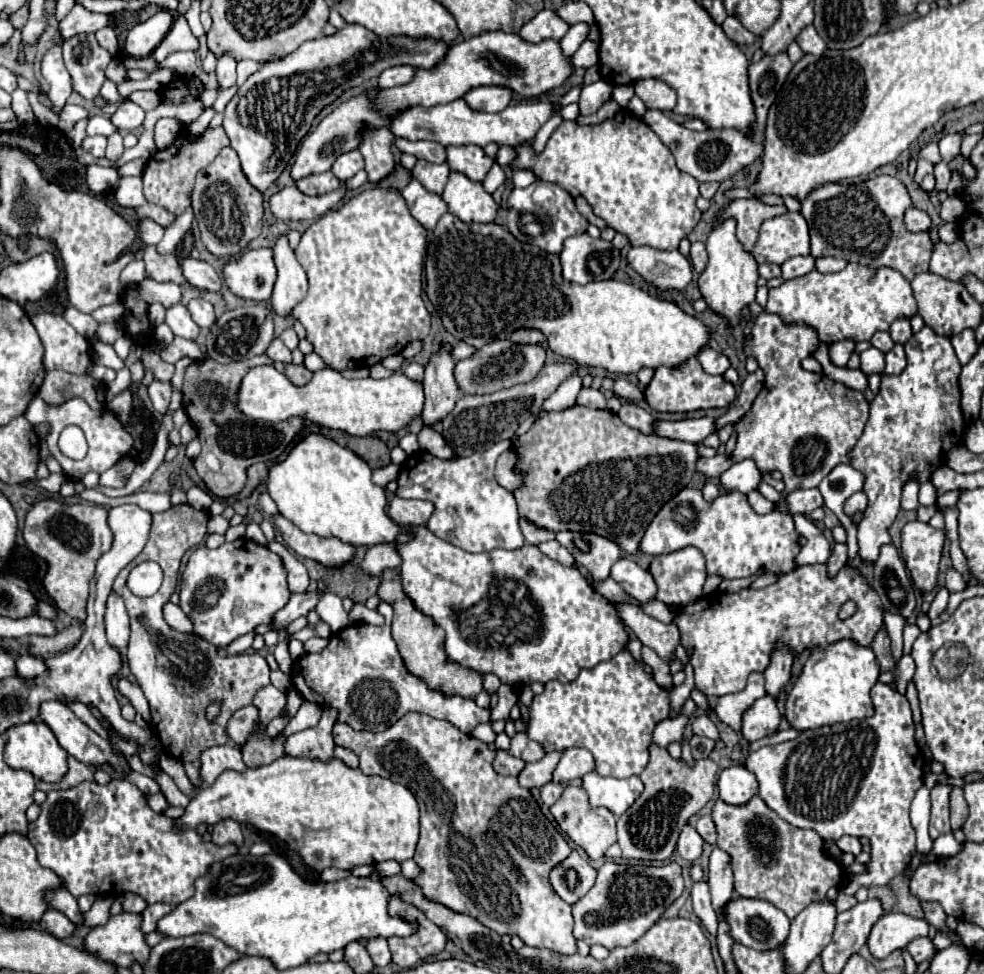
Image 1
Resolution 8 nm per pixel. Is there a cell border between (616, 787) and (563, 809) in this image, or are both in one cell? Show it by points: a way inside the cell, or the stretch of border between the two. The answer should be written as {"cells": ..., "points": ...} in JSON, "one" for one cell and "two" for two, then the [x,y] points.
{"cells":"two","points":[[579,783],[588,795],[590,806],[594,808],[607,808],[617,817]]}

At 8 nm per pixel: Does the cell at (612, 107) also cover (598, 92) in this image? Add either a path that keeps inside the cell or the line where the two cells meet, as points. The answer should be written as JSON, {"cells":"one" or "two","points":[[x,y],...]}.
{"cells":"two","points":[[581,115],[591,116],[592,114],[595,114],[606,102],[609,102],[612,99]]}

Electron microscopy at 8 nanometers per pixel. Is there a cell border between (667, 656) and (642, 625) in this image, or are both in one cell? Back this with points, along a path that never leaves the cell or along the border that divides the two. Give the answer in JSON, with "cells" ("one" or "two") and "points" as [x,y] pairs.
{"cells":"one","points":[[653,640]]}

